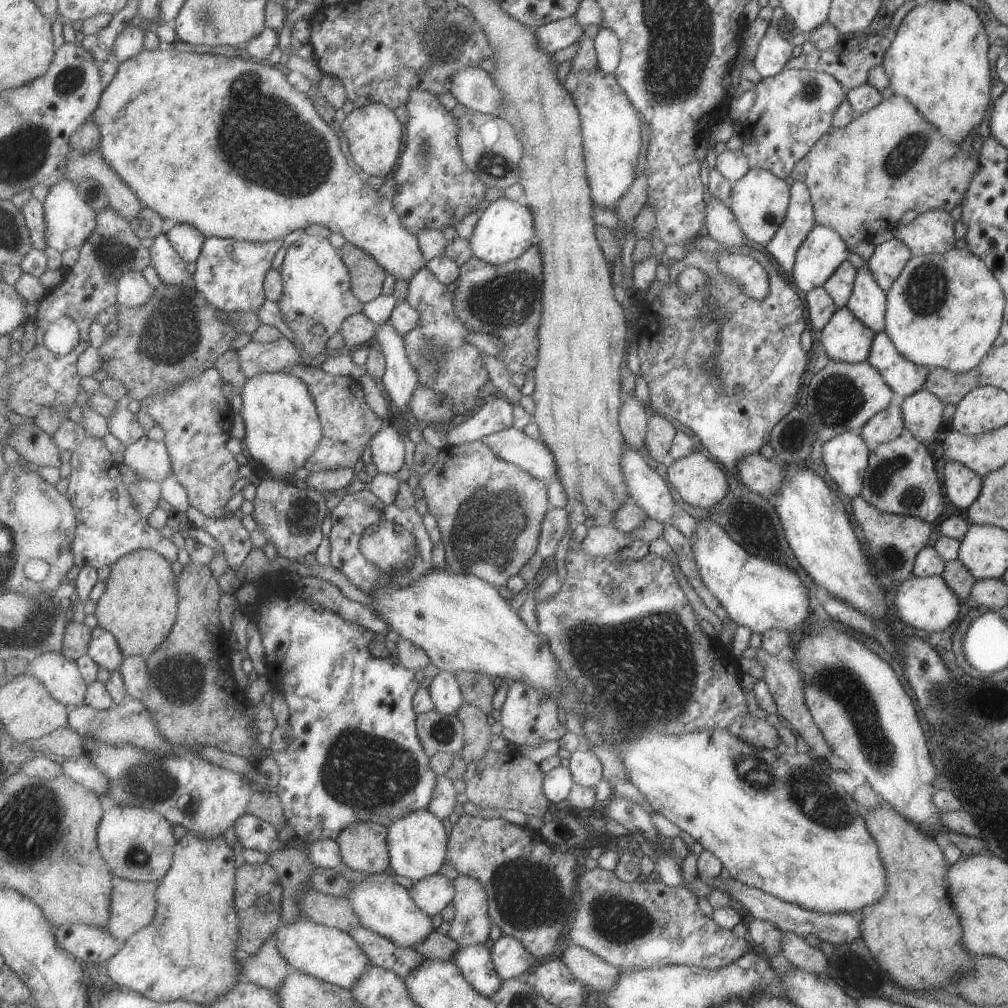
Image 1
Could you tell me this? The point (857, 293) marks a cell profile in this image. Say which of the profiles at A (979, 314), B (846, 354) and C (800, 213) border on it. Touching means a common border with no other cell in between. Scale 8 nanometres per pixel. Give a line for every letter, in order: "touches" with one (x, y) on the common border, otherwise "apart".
A: touches (884, 310)
B: touches (859, 319)
C: apart

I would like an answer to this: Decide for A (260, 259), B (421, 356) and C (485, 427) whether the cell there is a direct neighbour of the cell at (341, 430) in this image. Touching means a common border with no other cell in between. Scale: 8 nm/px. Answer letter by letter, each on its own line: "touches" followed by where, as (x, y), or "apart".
A: apart
B: apart
C: apart

